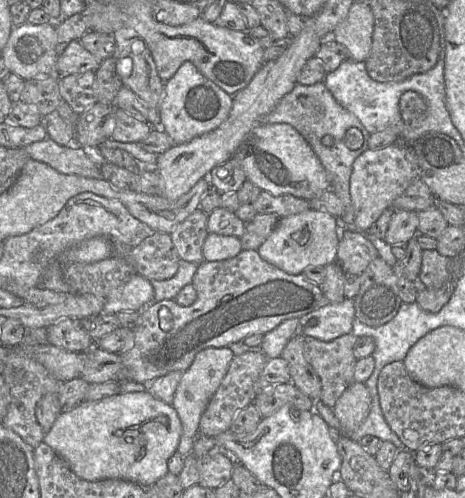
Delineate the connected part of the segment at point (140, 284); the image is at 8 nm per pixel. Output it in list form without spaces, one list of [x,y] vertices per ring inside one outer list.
[[[134,274],[121,289],[117,289],[105,301],[101,314],[116,315],[123,311],[141,311],[153,301],[151,282]]]

